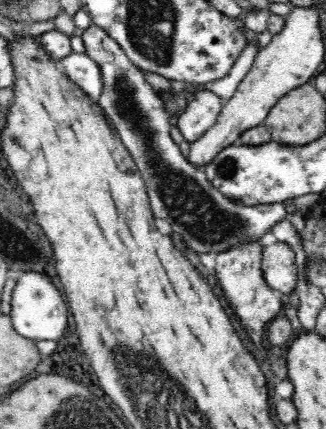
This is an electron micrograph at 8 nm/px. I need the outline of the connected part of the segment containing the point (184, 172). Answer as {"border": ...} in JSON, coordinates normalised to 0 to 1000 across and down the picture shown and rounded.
{"border":[[[282,51],[255,72],[264,124],[313,163],[316,207],[301,247],[362,301],[380,338],[436,399],[472,501],[509,515],[601,592],[687,590],[730,571],[791,566],[834,529],[877,508],[871,473],[748,480],[699,464],[632,413],[629,399],[577,380],[521,317],[521,289],[475,207],[442,184],[380,112],[325,68]]]}

